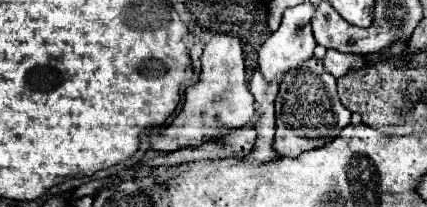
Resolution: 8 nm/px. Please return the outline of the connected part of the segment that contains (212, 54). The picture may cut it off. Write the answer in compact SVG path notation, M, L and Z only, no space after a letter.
M214 32L210 42L204 46L202 54L202 74L200 82L186 90L186 102L182 112L174 118L174 122L164 128L164 134L152 134L152 150L174 152L180 148L194 148L212 138L220 138L224 128L236 128L252 122L256 112L254 98L248 90L244 56L238 36Z

